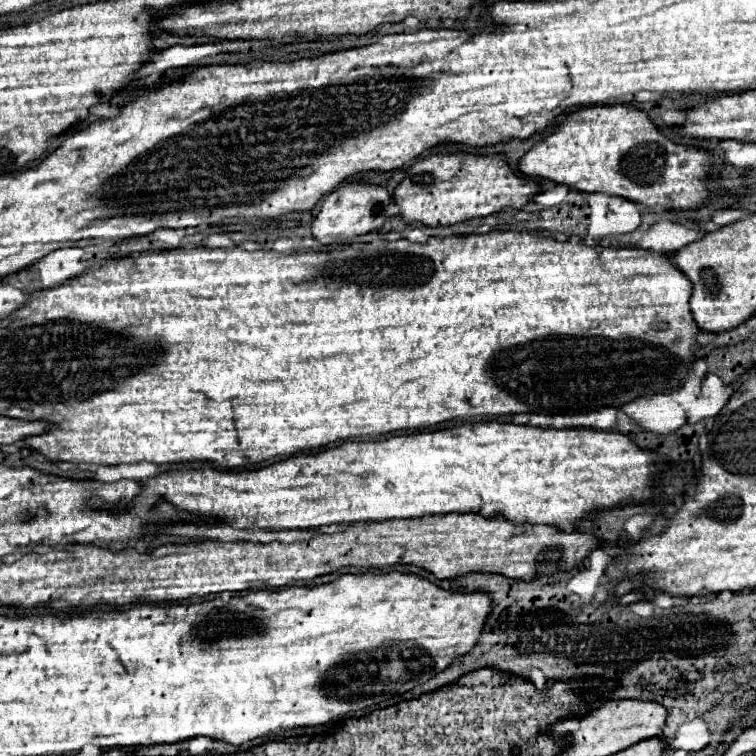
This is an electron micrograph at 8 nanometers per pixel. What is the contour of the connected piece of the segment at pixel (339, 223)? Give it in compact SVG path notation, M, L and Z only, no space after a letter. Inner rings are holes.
M347 183L335 189L333 193L327 195L327 199L321 205L319 215L311 223L311 235L329 245L337 241L339 237L355 237L355 235L365 235L371 231L381 229L385 217L385 207L391 203L391 195L383 187L373 187L373 185L363 185L363 183Z

